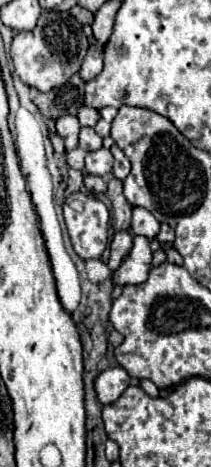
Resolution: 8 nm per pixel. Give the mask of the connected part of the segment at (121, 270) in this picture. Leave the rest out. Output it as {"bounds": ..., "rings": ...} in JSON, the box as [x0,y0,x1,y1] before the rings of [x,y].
{"bounds":[112,237,152,287],"rings":[[[134,237],[134,247],[130,255],[122,261],[122,265],[116,271],[112,271],[112,283],[116,287],[142,285],[148,279],[150,263],[152,263],[150,243],[144,237]]]}

